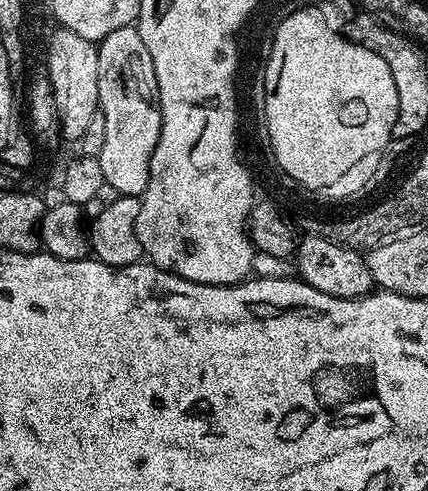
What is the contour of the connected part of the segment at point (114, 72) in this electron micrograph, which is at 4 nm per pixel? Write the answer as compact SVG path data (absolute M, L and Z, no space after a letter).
M128 25L113 31L97 45L99 63L99 112L103 115L107 136L103 139L100 163L106 186L123 197L140 197L149 186L151 155L161 134L161 104L157 101L157 76L151 51L139 35Z

